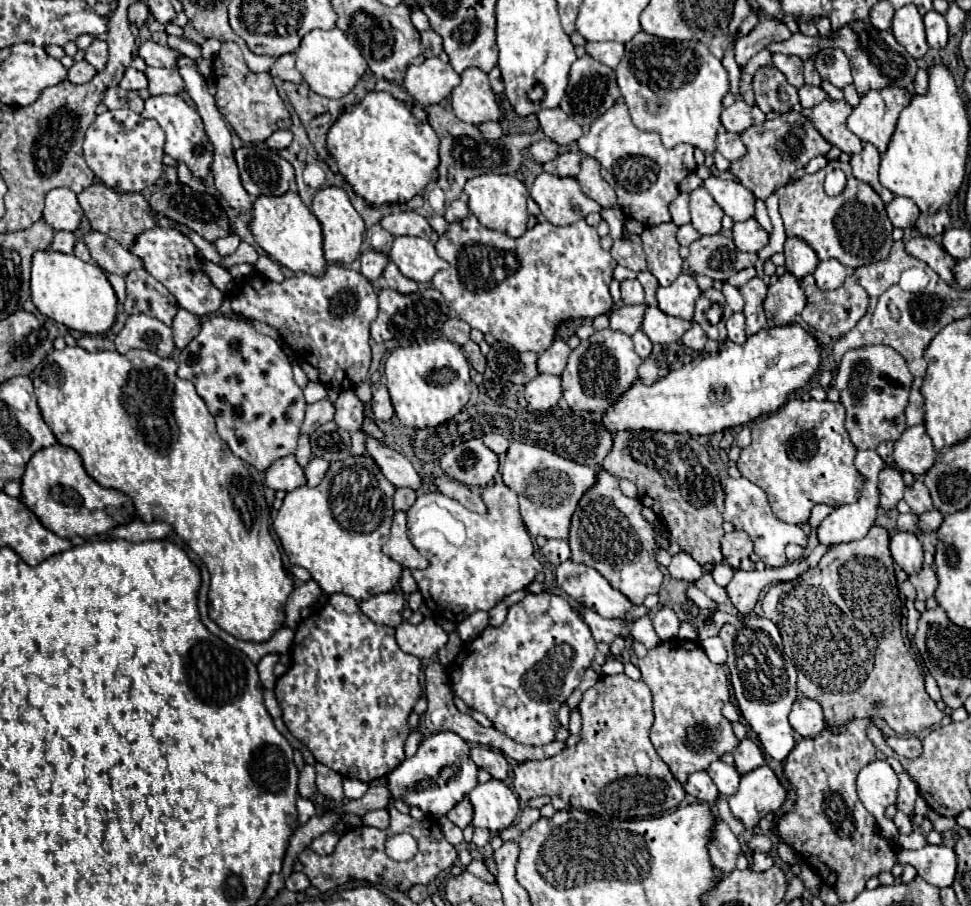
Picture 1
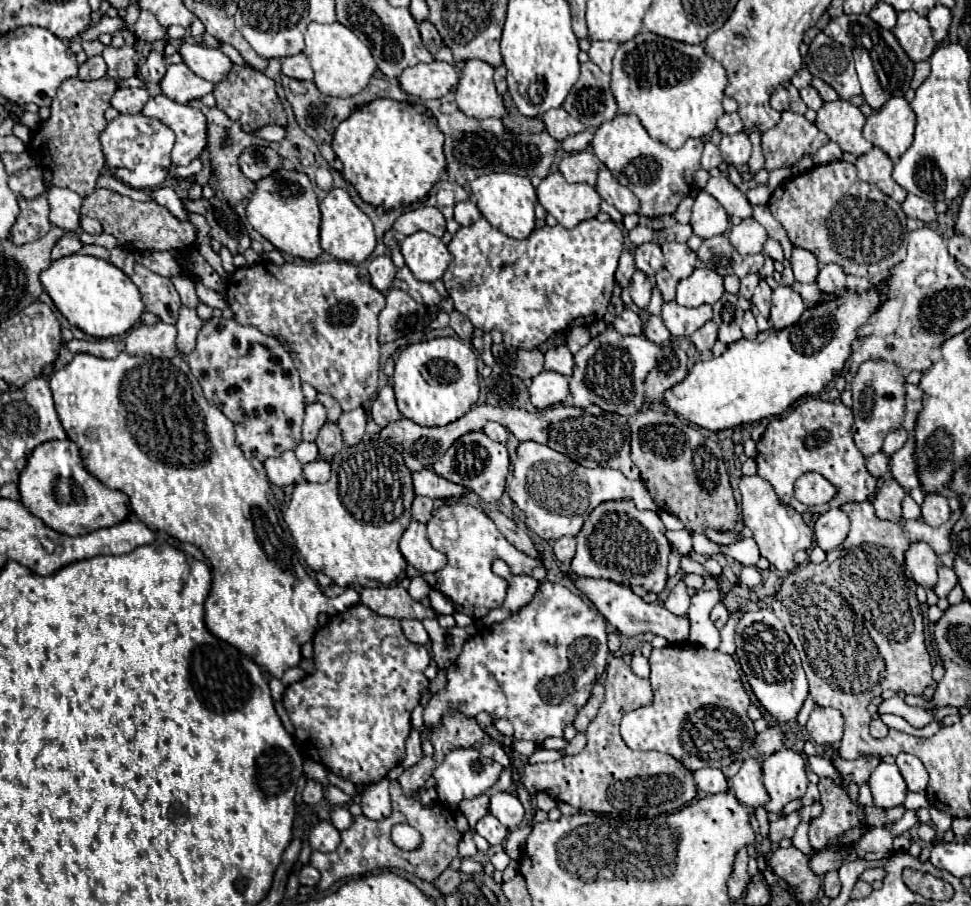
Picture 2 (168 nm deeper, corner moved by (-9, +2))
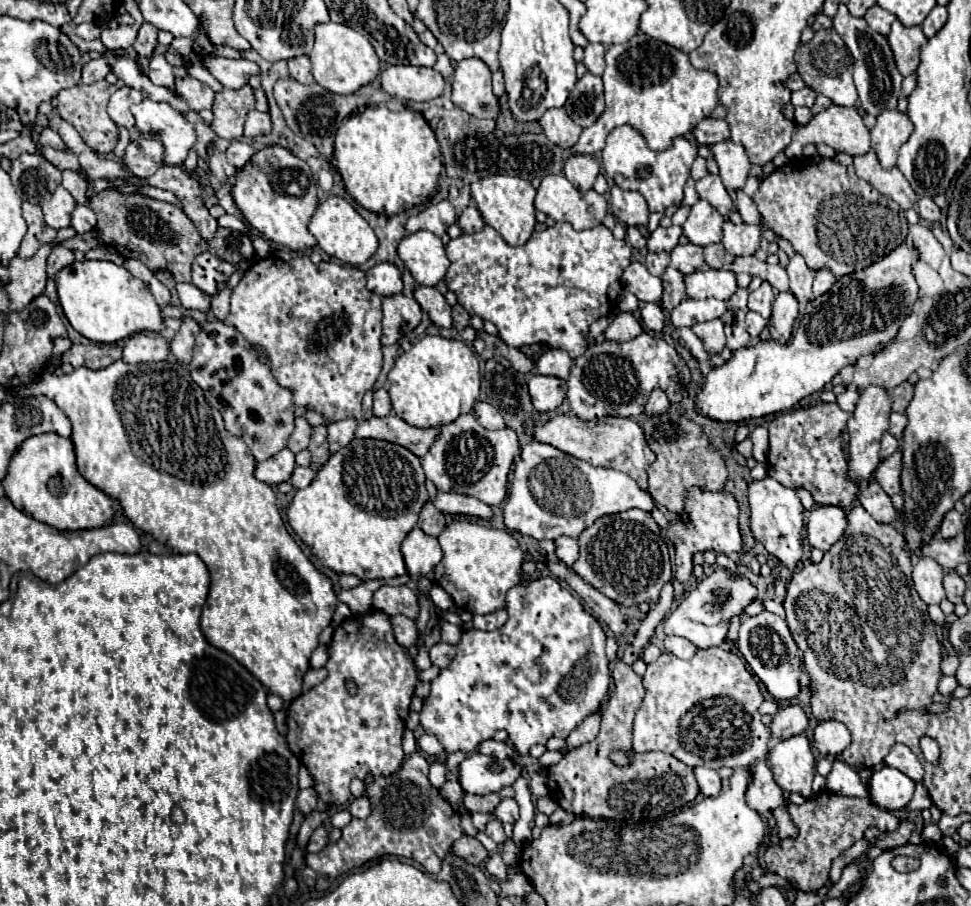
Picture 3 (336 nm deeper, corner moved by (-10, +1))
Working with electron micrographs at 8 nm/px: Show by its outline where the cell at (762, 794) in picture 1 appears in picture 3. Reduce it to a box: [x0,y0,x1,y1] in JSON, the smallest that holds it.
[768,736,814,798]

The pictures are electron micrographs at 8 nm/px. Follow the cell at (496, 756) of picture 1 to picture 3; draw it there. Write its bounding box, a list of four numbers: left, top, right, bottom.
[480,740,514,758]

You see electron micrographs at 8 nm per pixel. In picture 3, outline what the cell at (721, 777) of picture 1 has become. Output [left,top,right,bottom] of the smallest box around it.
[746,762,784,814]

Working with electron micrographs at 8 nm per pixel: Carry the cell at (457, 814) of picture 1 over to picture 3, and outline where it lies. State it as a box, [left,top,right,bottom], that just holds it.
[464,794,500,814]

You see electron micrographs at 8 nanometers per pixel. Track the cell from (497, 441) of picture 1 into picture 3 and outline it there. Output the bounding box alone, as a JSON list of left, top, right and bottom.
[474,402,506,430]

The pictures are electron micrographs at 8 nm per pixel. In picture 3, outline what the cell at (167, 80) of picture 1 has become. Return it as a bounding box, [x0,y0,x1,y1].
[174,76,214,112]

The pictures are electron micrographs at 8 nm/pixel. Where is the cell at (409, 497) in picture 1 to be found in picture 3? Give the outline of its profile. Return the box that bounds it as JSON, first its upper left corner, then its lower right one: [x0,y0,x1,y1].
[418,502,446,536]

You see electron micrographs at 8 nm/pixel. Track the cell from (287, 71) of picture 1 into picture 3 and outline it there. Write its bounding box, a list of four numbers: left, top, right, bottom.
[288,56,314,84]

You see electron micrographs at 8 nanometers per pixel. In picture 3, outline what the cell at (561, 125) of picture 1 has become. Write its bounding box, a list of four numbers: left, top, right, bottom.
[538,108,582,148]

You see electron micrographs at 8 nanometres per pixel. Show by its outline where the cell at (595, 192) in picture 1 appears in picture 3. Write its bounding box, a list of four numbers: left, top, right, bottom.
[610,184,650,226]

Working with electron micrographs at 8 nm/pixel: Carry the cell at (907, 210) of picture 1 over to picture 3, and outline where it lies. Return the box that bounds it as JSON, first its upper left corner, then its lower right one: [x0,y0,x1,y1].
[918,198,942,224]

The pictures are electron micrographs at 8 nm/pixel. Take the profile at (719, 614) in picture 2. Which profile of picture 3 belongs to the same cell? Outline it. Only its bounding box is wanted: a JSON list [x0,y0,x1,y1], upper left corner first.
[664,568,756,648]

